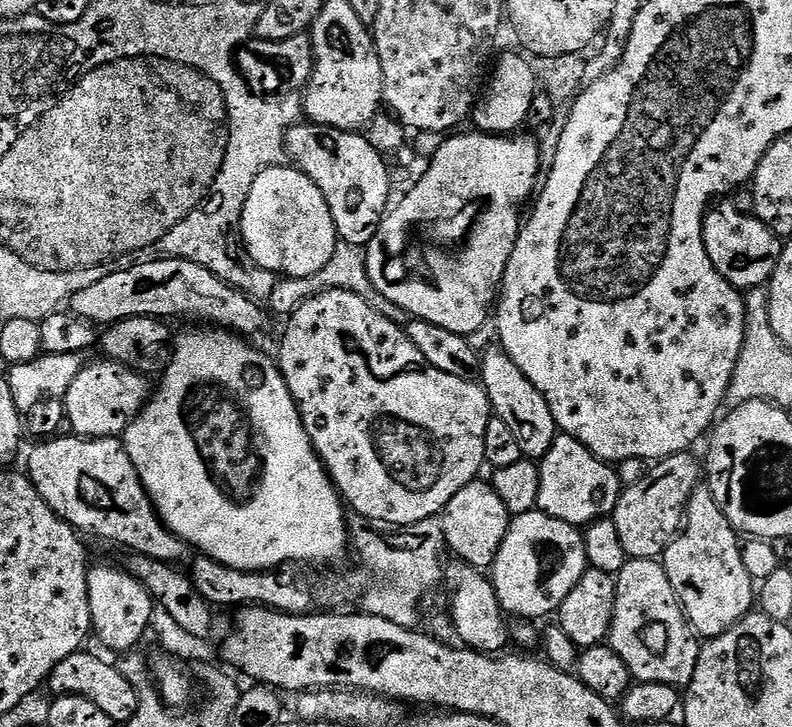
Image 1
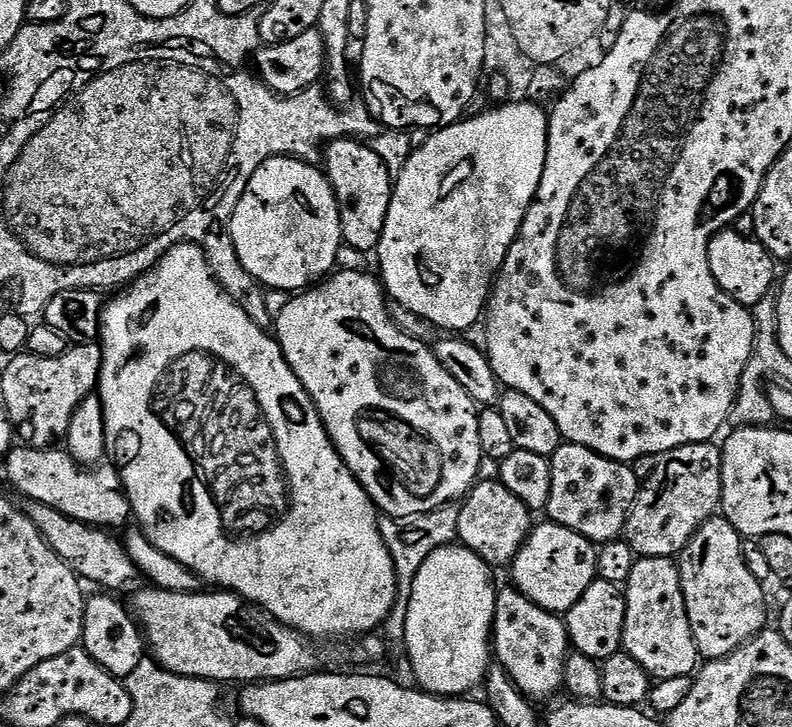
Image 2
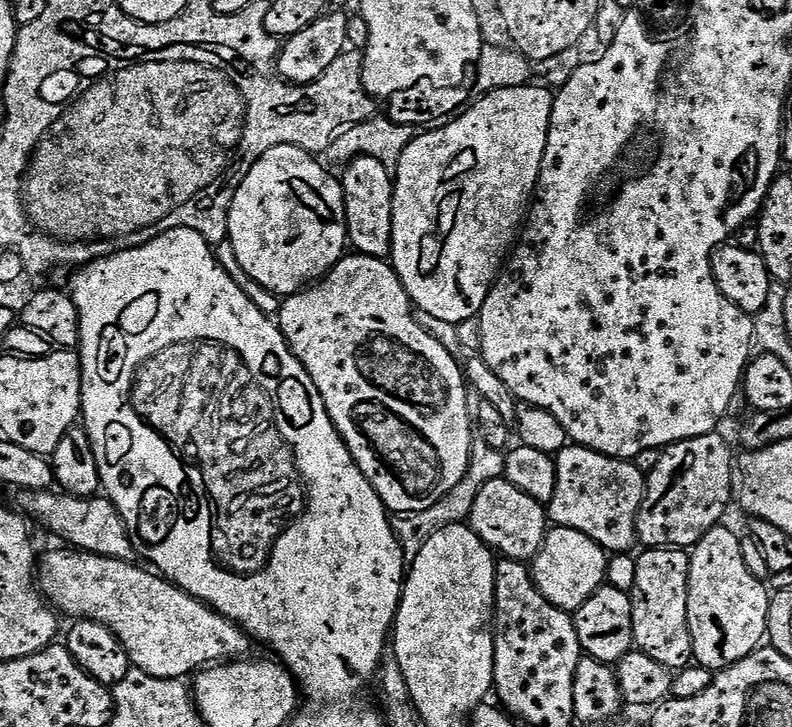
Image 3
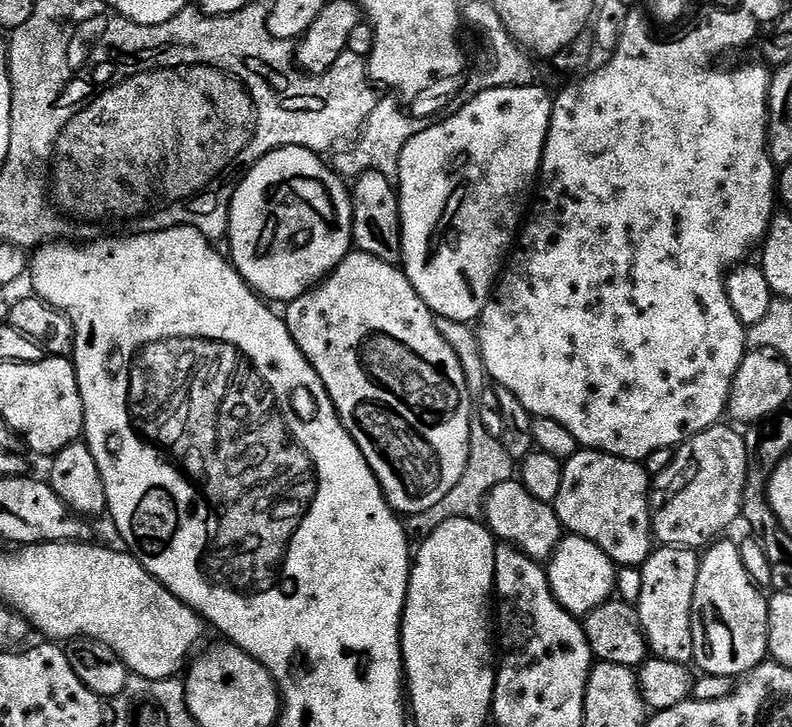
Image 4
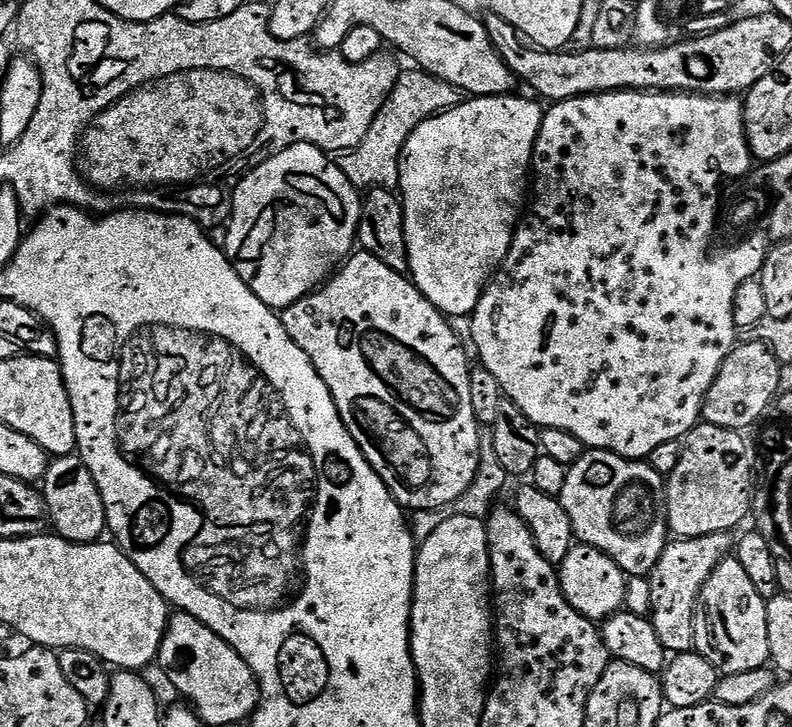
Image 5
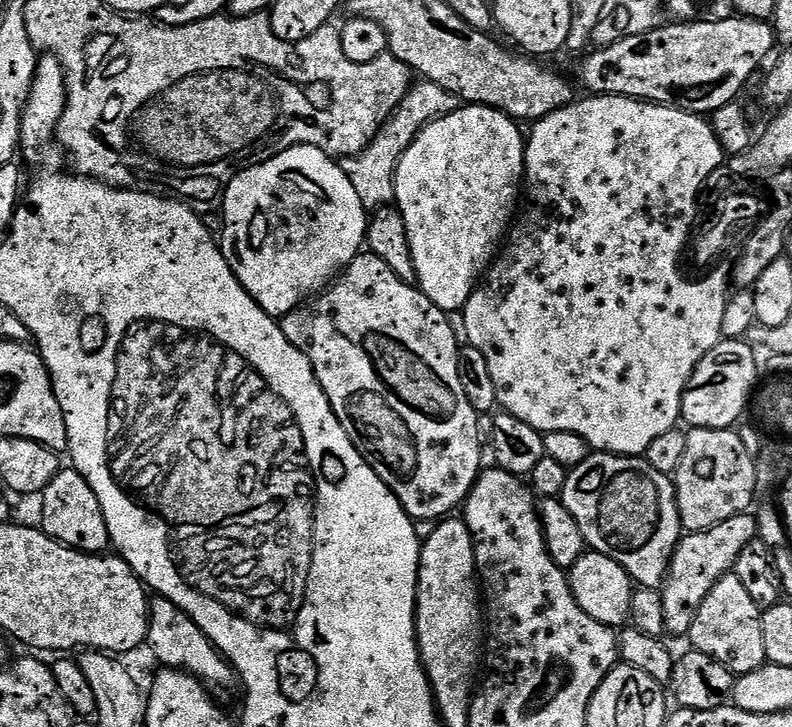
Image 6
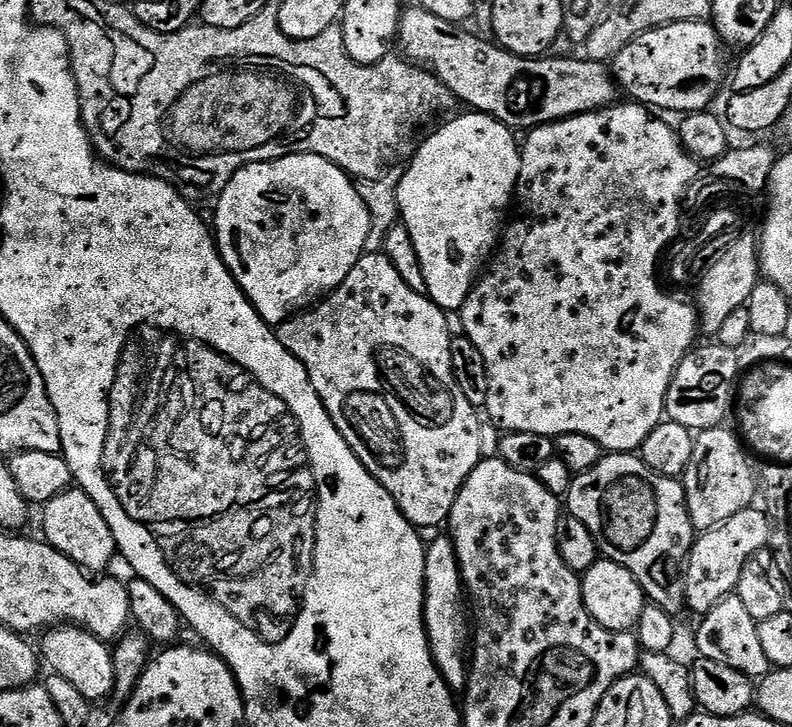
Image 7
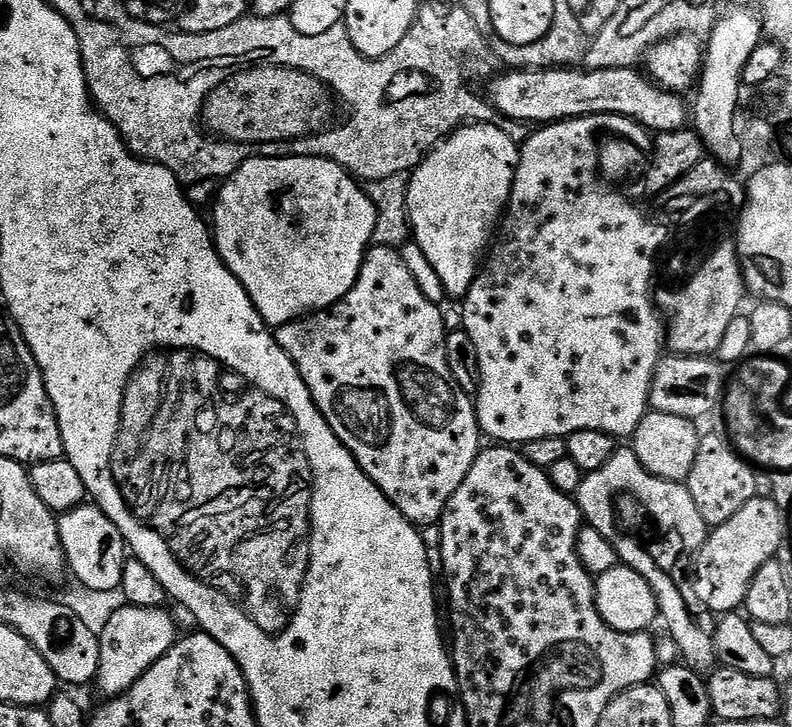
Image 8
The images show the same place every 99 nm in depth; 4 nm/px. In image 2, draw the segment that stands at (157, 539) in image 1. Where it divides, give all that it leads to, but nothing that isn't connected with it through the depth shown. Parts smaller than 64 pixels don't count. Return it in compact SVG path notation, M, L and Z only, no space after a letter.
M16 446L6 459L8 480L29 501L37 500L46 506L54 506L62 514L72 520L80 520L83 524L99 526L104 530L120 528L132 516L132 508L128 505L128 495L124 493L124 484L120 481L120 473L115 467L88 467L69 456L67 451L59 447L34 448Z

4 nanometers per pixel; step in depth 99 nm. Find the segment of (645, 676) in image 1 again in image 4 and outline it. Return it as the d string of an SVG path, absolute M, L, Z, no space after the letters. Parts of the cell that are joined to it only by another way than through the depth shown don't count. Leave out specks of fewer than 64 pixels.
M660 546L644 561L642 574L642 598L635 604L640 616L644 637L648 639L651 655L658 660L670 660L691 665L694 654L692 633L692 603L694 582L698 582L700 556L691 548Z

